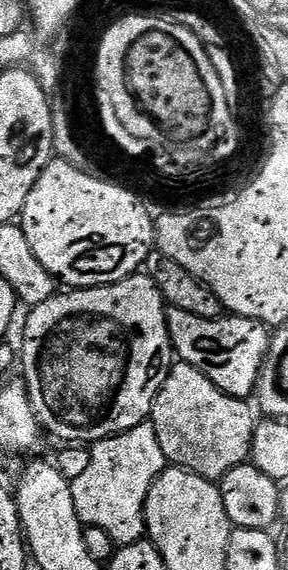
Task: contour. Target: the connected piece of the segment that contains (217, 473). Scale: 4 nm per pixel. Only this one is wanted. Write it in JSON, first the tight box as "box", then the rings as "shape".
{"box":[149,363,256,483],"shape":[[[178,363],[156,395],[149,424],[153,425],[156,439],[160,439],[160,451],[164,451],[171,466],[218,483],[228,471],[250,461],[256,416],[255,410],[246,404],[243,398],[229,397],[217,389],[212,379],[196,371],[196,367]]]}

